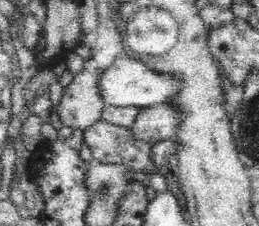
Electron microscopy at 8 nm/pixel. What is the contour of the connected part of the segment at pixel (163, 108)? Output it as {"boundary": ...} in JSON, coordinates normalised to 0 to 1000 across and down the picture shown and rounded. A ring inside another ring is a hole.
{"boundary":[[[629,451],[583,473],[537,473],[525,531],[506,549],[510,602],[571,646],[687,606],[718,491],[672,456]]]}

